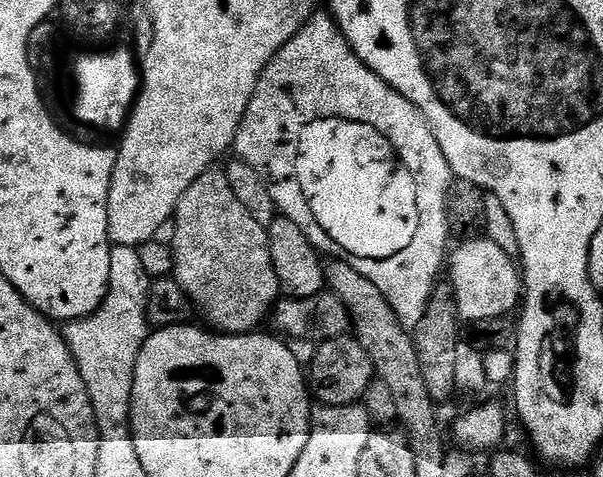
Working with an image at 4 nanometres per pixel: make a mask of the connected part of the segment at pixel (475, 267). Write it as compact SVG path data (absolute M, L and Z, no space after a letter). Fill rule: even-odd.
M472 239L461 240L464 242L450 253L450 284L461 322L479 323L486 319L509 316L513 312L511 309L515 310L522 301L522 273L517 262L508 257L506 251L498 247L498 243L487 239L468 240Z

